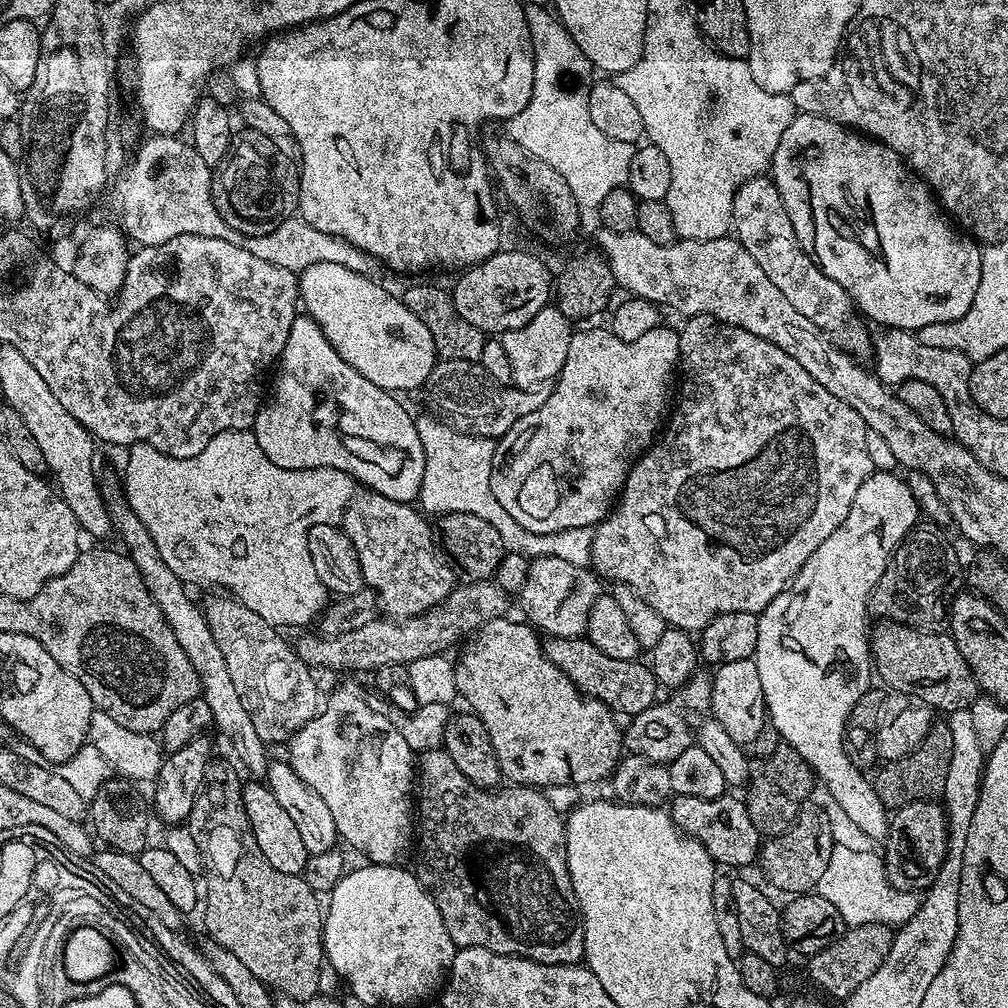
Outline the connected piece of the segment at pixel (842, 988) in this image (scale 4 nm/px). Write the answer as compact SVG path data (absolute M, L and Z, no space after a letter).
M866 923L858 927L849 927L834 943L807 959L808 976L825 992L825 997L833 996L840 1002L847 1001L848 997L858 990L858 986L883 964L893 935L893 931L885 924Z

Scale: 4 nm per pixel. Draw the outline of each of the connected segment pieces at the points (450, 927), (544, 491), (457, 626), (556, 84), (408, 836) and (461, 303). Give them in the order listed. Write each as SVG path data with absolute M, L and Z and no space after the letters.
M443 747L432 748L428 752L423 753L418 760L418 844L420 840L420 849L416 852L416 868L414 867L414 875L420 881L428 895L431 896L434 906L438 906L438 914L442 914L442 922L446 922L446 930L450 934L450 938L456 943L457 949L461 948L485 948L491 952L497 952L503 956L526 956L529 960L536 960L539 964L579 964L584 958L584 922L580 918L580 907L576 901L574 894L574 886L570 882L570 870L566 862L566 830L564 829L566 820L560 812L547 800L545 793L538 788L529 788L527 786L504 786L499 790L489 790L487 788L479 788L470 782L470 778L466 778L466 774L462 774L462 770L458 770L458 766L454 766L454 762L450 759L450 754L444 752Z
M657 326L654 330L642 334L642 338L638 338L638 342L622 342L622 338L618 338L607 327L588 328L585 332L573 331L570 338L570 354L566 354L566 366L562 366L560 375L551 385L550 398L546 398L546 402L542 402L542 406L538 406L538 410L525 416L519 416L512 429L505 436L499 437L496 446L496 458L492 470L492 493L494 498L498 498L502 510L506 510L506 514L510 514L510 518L514 518L514 522L518 522L518 526L522 526L534 534L554 534L578 526L593 527L612 511L620 490L626 482L629 470L641 453L657 439L662 428L662 421L670 408L670 397L674 392L674 373L677 371L680 359L680 334L675 327L673 329L664 327Z
M495 579L460 582L437 608L420 616L379 618L337 636L300 636L294 640L296 657L313 670L333 668L336 672L372 672L387 664L407 666L418 658L447 653L455 640L471 637L486 622L505 619L509 615L508 600L510 594Z
M528 4L524 10L524 17L530 30L532 39L532 53L534 54L534 90L530 94L530 102L526 110L514 114L506 121L506 131L522 150L530 150L534 158L542 158L546 166L558 170L562 178L572 185L574 198L580 203L581 209L599 209L602 198L610 194L612 188L622 188L628 183L630 174L630 162L634 156L637 145L630 142L612 141L591 121L588 99L594 83L594 69L592 63L578 50L578 42L570 38L568 31L564 29L560 19L556 17L551 7L543 8L540 4Z
M340 684L332 693L327 693L326 699L323 701L322 707L317 711L316 717L310 722L306 722L306 726L302 726L302 730L295 732L291 740L287 741L286 749L288 755L286 760L292 765L295 774L306 784L310 786L314 793L326 802L327 809L330 810L334 825L337 826L337 834L341 841L349 844L356 852L361 852L365 857L365 861L373 864L395 864L399 865L400 860L408 852L408 843L414 840L414 753L410 746L406 746L406 738L402 738L402 734L398 734L398 730L393 726L391 719L387 715L383 716L380 712L375 712L370 705L364 701L364 696L360 693L360 688L356 684Z
M501 250L480 264L473 264L459 273L456 285L451 285L454 310L478 326L485 334L503 334L524 326L538 314L538 310L549 307L554 292L554 276L532 252L507 252Z

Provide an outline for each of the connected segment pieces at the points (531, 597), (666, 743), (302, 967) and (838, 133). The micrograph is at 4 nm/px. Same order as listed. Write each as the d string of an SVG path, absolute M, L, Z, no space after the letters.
M537 556L530 563L530 574L526 574L526 586L518 593L523 619L539 630L545 637L583 637L588 630L590 606L602 594L601 577L591 567L573 566L562 558Z
M697 670L675 693L676 700L657 702L652 707L642 710L642 714L631 717L622 732L622 744L631 755L645 756L659 764L671 764L682 750L693 747L694 728L680 712L707 713L712 699L712 677L704 670Z
M228 768L225 772L216 772L213 771L211 775L209 775L206 781L206 795L201 794L199 798L196 799L196 806L194 812L194 820L197 820L198 823L201 824L202 827L205 828L208 833L205 834L204 840L202 836L202 855L204 858L204 871L203 875L205 877L208 876L208 892L206 888L206 895L203 897L202 900L202 912L204 908L204 928L206 931L209 932L212 937L210 937L211 943L213 944L221 944L226 950L230 950L230 954L234 954L235 957L239 958L241 962L250 969L250 974L254 974L254 978L258 978L263 984L267 984L269 989L277 990L276 988L281 988L279 991L283 993L283 995L288 996L291 1000L309 1000L311 996L317 995L320 992L320 969L325 967L326 964L326 957L324 955L324 914L325 909L322 907L322 900L321 897L315 892L315 890L311 889L307 882L304 880L303 875L298 876L291 876L290 874L282 874L282 870L274 870L274 866L270 866L270 862L266 862L266 854L262 854L262 850L258 846L258 842L256 841L256 836L252 832L252 827L250 826L250 822L248 821L248 815L246 814L246 810L244 809L244 798L242 795L242 780L239 780L236 777L236 772L232 768Z
M801 112L796 114L786 127L778 148L774 152L770 169L770 178L775 182L778 194L786 206L786 214L790 214L790 226L794 226L794 234L802 246L802 250L811 254L821 270L842 290L848 292L852 303L869 321L880 324L884 328L903 328L915 330L922 326L934 326L942 322L954 322L970 310L974 302L974 294L978 294L978 282L982 278L982 248L971 236L965 234L942 211L933 191L905 164L895 150L887 148L879 140L873 140L851 128L845 128L843 124L834 122L830 118L822 118L814 114Z

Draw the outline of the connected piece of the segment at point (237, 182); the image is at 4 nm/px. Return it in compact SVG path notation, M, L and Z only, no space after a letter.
M244 128L233 135L232 145L226 158L222 158L222 162L215 165L212 173L212 197L218 214L222 214L224 221L234 230L238 230L244 236L265 236L267 232L273 232L282 222L293 219L297 215L300 206L300 170L290 158L286 158L286 154L278 150L278 146L274 146L274 142L270 142L270 138L266 138L266 134L258 134L253 128Z

